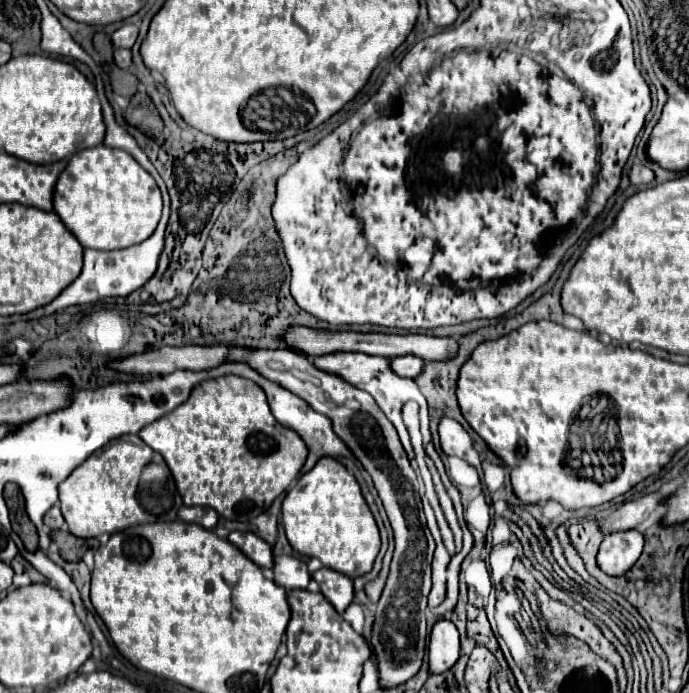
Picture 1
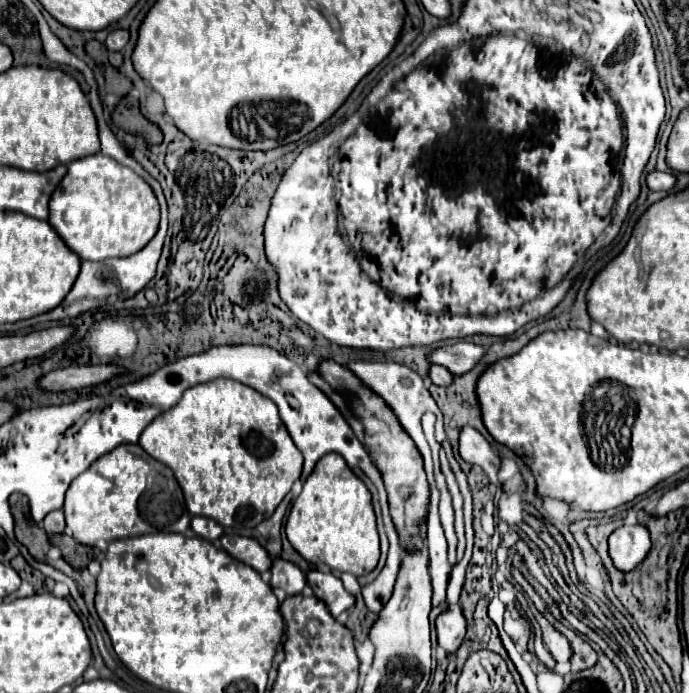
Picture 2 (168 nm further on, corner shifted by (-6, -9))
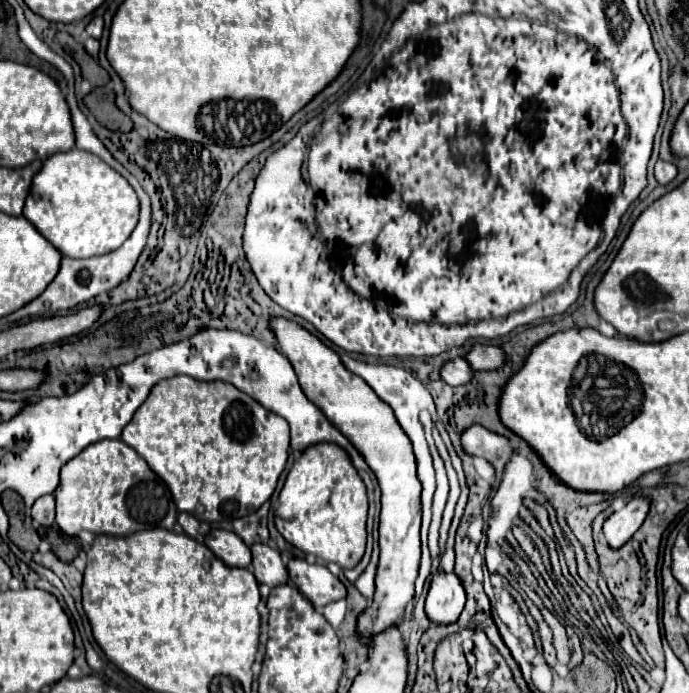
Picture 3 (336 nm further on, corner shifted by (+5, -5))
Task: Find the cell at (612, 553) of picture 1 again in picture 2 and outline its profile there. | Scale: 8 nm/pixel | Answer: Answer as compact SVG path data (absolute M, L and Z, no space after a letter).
M644 525L620 527L610 535L608 541L610 559L622 573L634 571L650 551L650 535Z

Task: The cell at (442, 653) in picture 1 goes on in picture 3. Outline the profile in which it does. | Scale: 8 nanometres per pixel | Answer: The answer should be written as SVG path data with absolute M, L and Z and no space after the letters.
M435 573L431 579L431 587L425 601L425 611L431 623L455 623L463 611L467 597L461 579L449 573Z

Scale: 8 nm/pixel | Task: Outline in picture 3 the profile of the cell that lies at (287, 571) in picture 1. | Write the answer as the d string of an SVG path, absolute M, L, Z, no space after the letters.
M255 543L255 545L251 545L251 555L253 555L253 563L251 563L253 575L259 583L265 583L269 587L277 587L277 585L287 583L289 575L285 571L279 551L275 551L269 545Z

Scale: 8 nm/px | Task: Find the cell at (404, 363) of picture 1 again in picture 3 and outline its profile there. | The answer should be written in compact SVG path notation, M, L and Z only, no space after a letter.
M457 357L457 359L449 361L441 369L441 377L449 385L465 385L465 383L469 383L473 379L473 373L475 371L471 369L471 365L467 363L467 359L463 359L463 357Z

